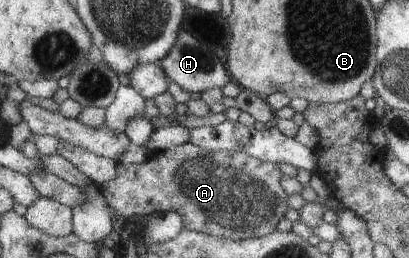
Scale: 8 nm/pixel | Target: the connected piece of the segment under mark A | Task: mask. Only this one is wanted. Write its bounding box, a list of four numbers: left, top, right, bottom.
[99,142,288,241]

